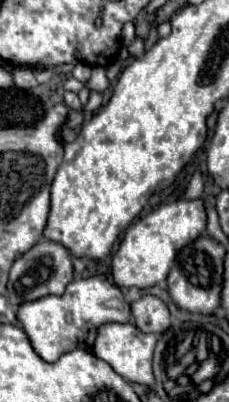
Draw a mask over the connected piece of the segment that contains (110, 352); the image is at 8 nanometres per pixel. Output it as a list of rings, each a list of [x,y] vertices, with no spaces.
[[[112,322],[112,324],[102,324],[98,328],[98,336],[92,350],[100,360],[108,362],[114,368],[114,372],[120,374],[124,380],[152,386],[154,384],[154,376],[152,376],[154,346],[156,346],[156,334],[144,334],[132,322],[124,322],[124,324]]]

